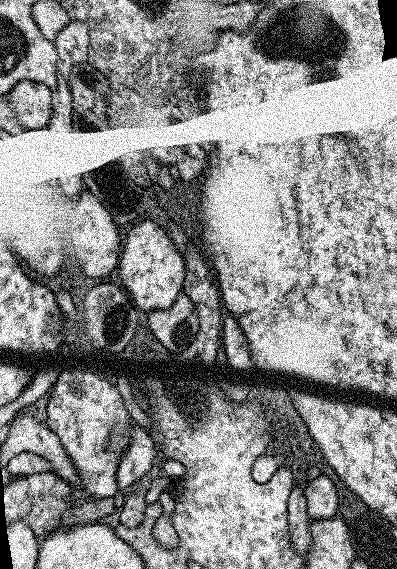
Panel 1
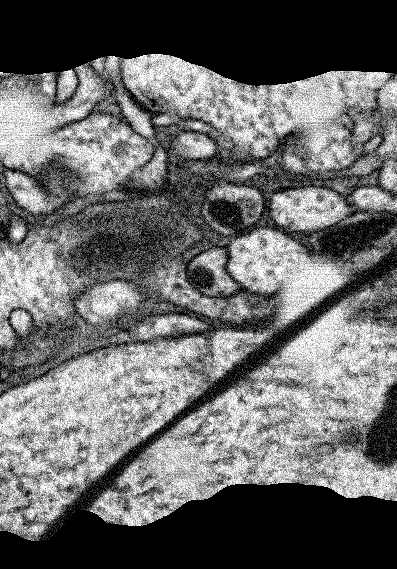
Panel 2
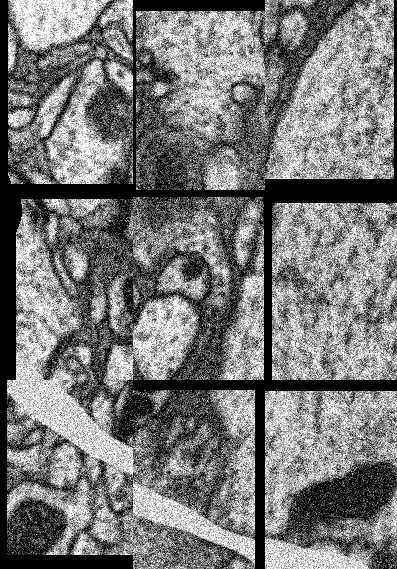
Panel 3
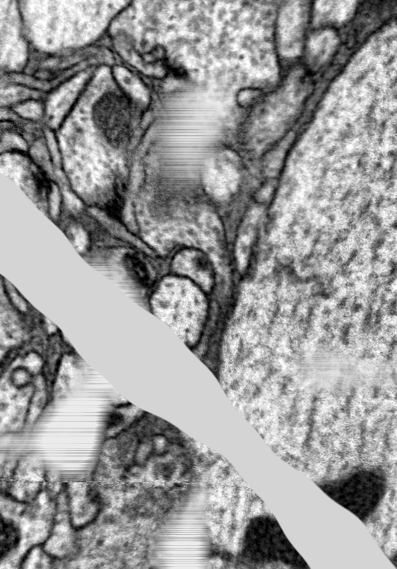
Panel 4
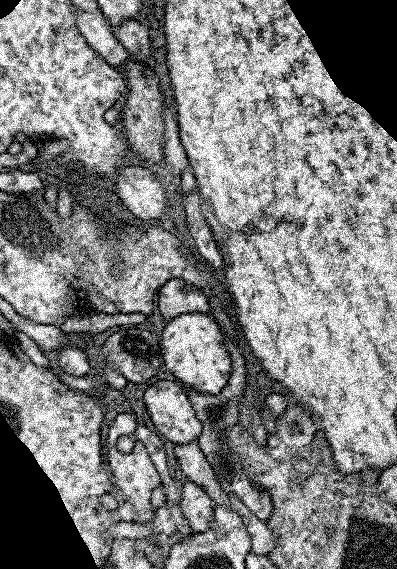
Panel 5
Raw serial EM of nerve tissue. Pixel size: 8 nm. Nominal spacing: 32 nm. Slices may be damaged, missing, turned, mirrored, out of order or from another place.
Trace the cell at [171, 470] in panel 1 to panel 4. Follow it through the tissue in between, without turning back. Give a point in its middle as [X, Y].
[172, 85]

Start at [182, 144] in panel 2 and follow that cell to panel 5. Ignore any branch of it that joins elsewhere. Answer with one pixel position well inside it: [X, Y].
[74, 362]

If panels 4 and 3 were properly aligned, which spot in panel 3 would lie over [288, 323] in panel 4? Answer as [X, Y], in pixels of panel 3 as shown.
[297, 325]

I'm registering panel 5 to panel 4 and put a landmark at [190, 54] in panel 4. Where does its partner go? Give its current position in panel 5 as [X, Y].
[43, 119]

